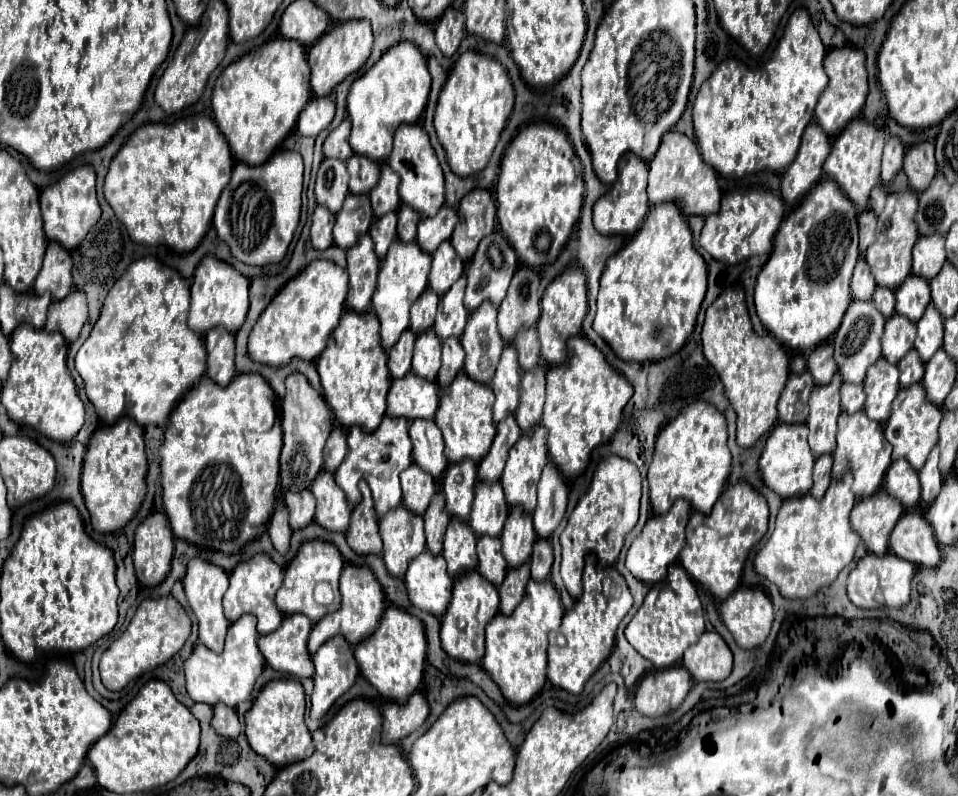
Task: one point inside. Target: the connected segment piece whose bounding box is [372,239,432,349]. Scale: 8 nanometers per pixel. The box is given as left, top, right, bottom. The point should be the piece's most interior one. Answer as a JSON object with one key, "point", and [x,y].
{"point":[403,277]}

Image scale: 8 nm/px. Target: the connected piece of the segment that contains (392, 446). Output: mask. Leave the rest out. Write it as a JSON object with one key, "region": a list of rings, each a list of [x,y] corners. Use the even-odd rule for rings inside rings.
{"region":[[[384,417],[376,433],[364,433],[360,427],[352,427],[348,431],[348,455],[334,473],[336,483],[344,489],[346,501],[350,507],[356,507],[360,503],[360,489],[358,481],[364,479],[370,485],[372,497],[374,497],[374,509],[378,519],[384,517],[390,509],[398,507],[402,503],[402,489],[400,489],[400,473],[412,465],[412,441],[408,435],[408,421],[404,419],[392,419]]]}

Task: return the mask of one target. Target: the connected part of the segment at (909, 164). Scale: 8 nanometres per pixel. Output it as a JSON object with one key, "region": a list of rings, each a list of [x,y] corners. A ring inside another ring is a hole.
{"region":[[[918,143],[908,149],[904,157],[904,173],[908,175],[910,189],[922,193],[930,181],[936,177],[936,161],[934,161],[934,145]]]}

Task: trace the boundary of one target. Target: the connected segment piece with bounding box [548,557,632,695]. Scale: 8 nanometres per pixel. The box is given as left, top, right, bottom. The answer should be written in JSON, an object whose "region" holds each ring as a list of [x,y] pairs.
{"region":[[[588,557],[588,565],[584,567],[584,593],[582,599],[576,601],[574,609],[564,613],[558,631],[550,633],[548,641],[548,679],[568,691],[582,693],[584,683],[590,675],[608,659],[614,647],[616,629],[622,617],[632,607],[632,595],[624,577],[614,567],[598,567],[594,557]]]}

